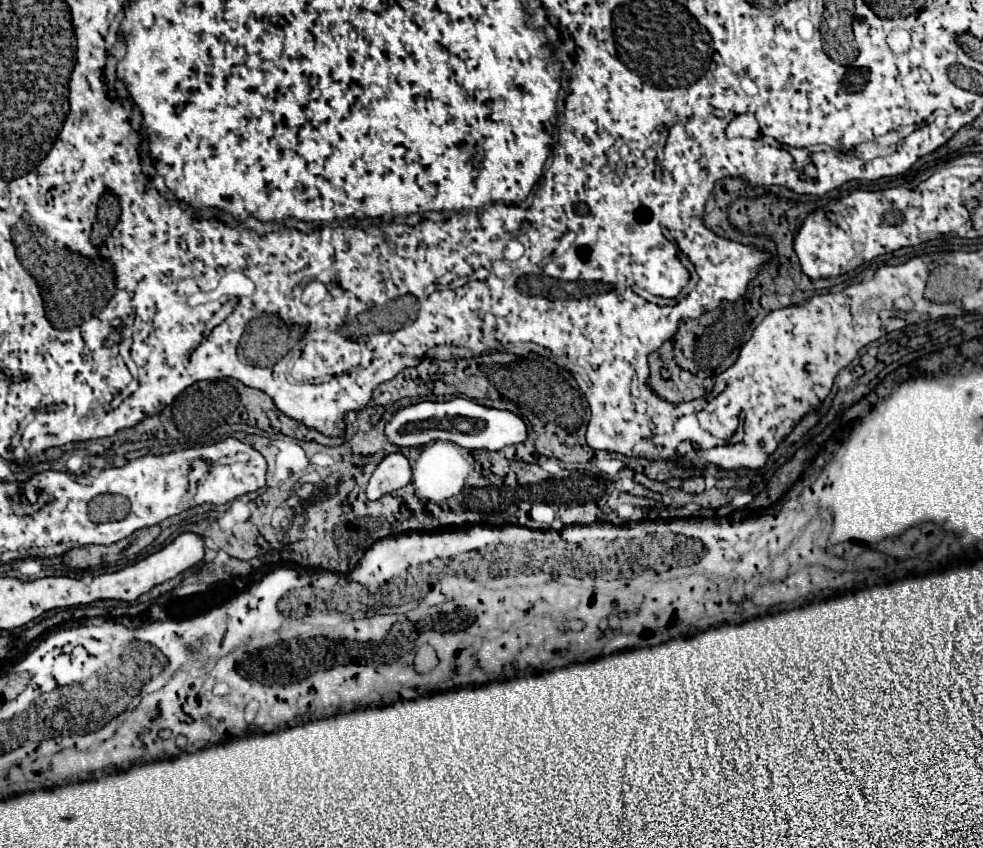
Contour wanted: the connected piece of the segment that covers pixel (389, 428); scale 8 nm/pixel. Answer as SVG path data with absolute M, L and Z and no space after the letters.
M453 398L447 402L425 400L399 408L385 424L385 438L399 448L415 448L431 440L449 440L469 450L503 450L505 446L525 442L527 426L509 410L489 408L469 398Z

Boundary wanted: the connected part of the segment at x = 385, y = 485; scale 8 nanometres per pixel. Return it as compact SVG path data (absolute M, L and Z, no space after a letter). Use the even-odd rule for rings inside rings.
M401 452L389 454L375 468L375 472L369 480L369 486L367 486L367 498L377 500L385 494L391 494L391 492L407 486L409 480L411 480L409 460Z

